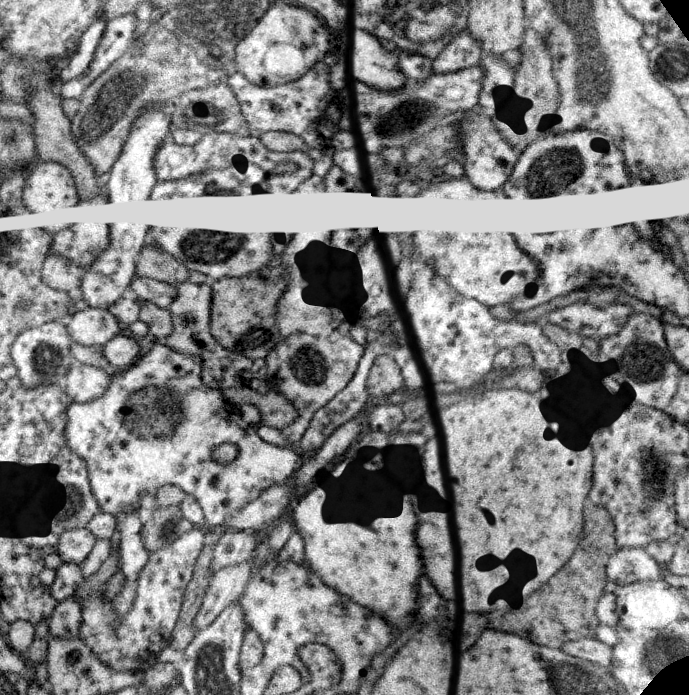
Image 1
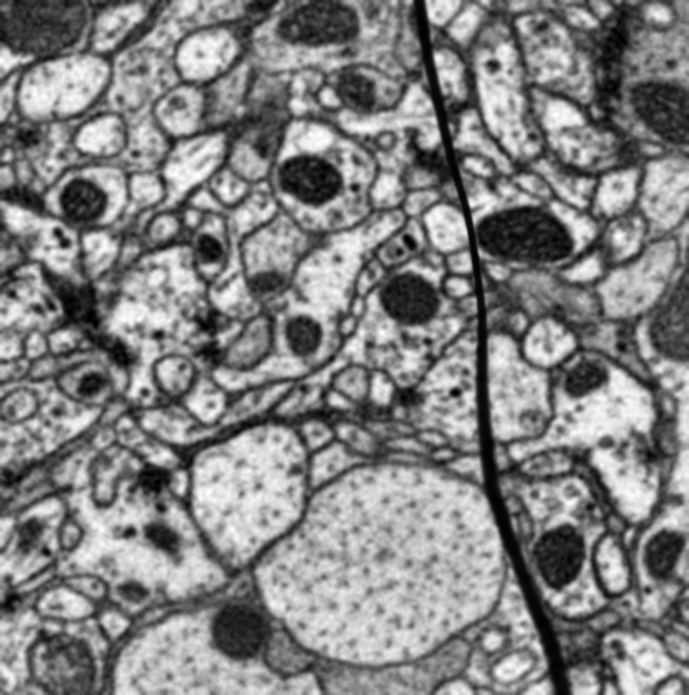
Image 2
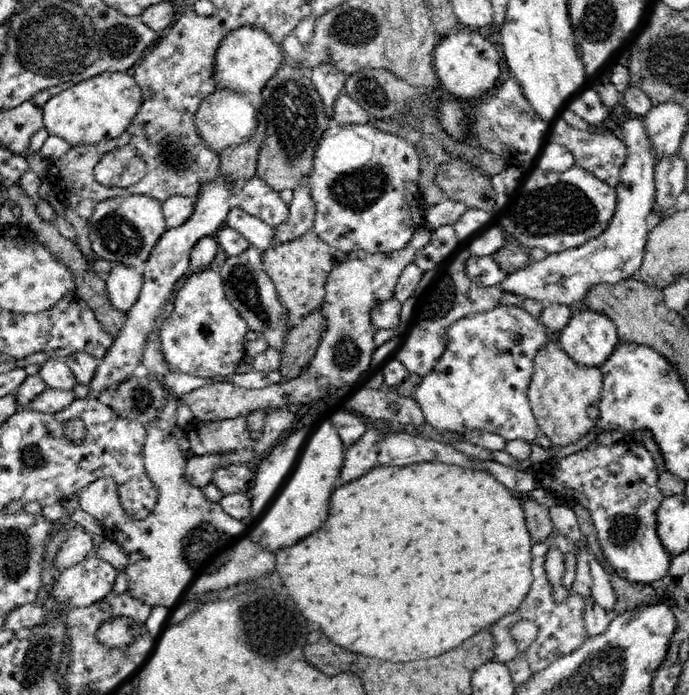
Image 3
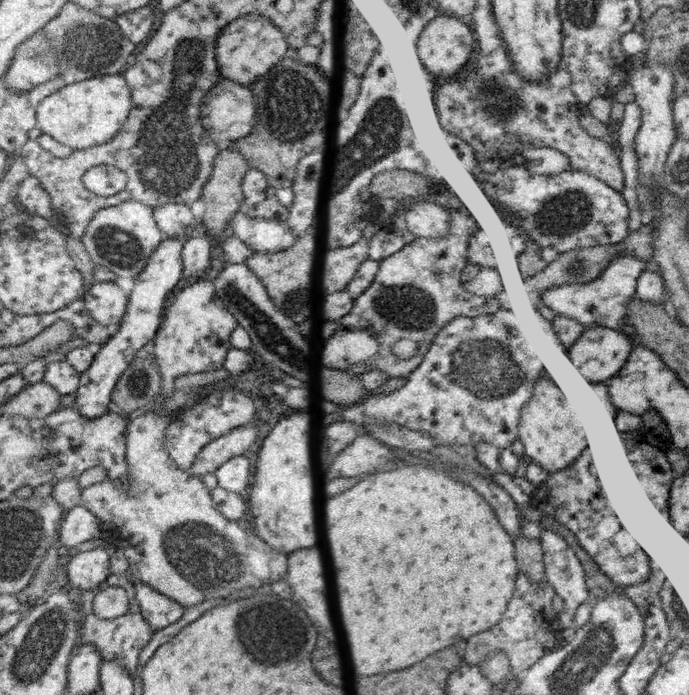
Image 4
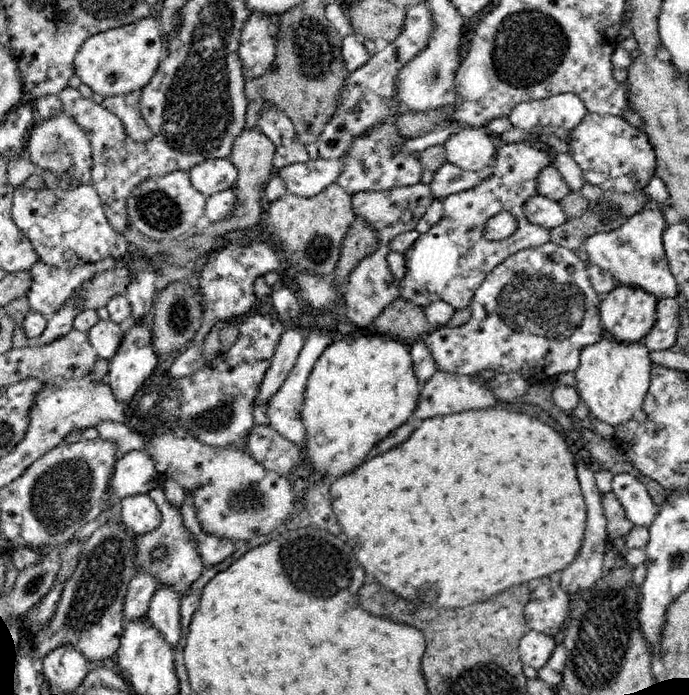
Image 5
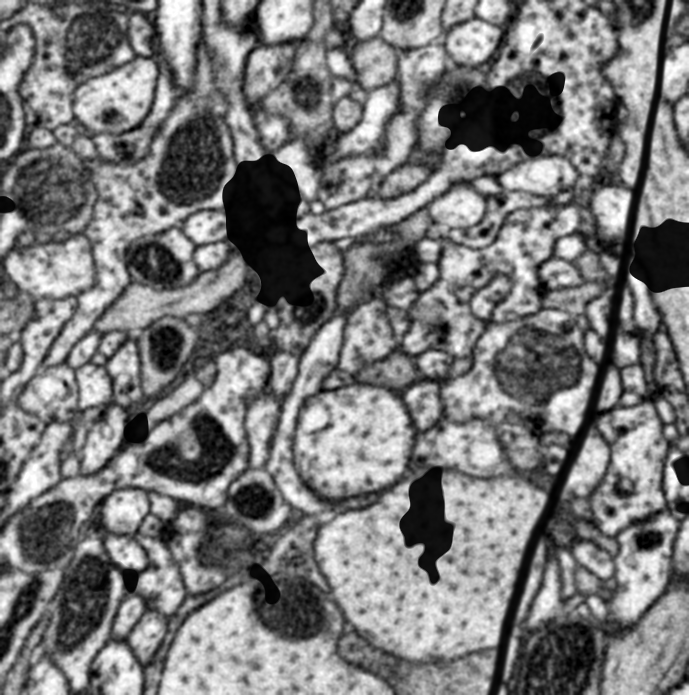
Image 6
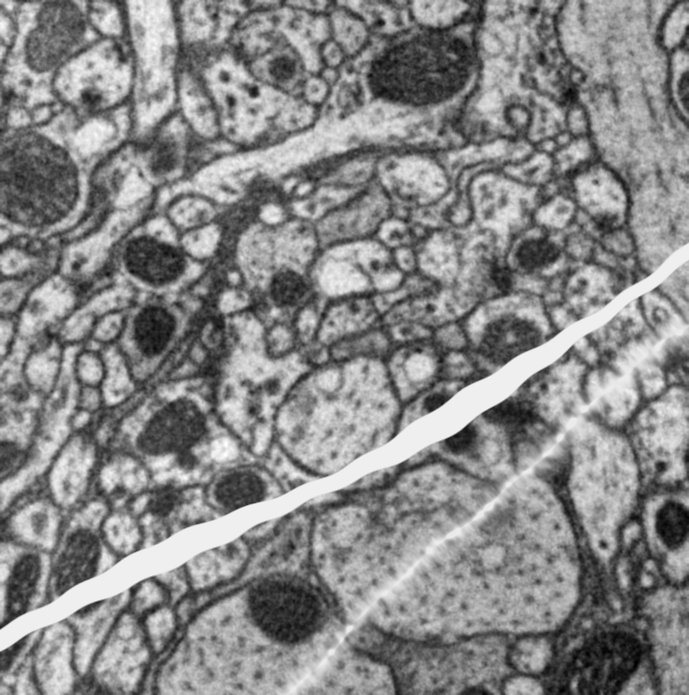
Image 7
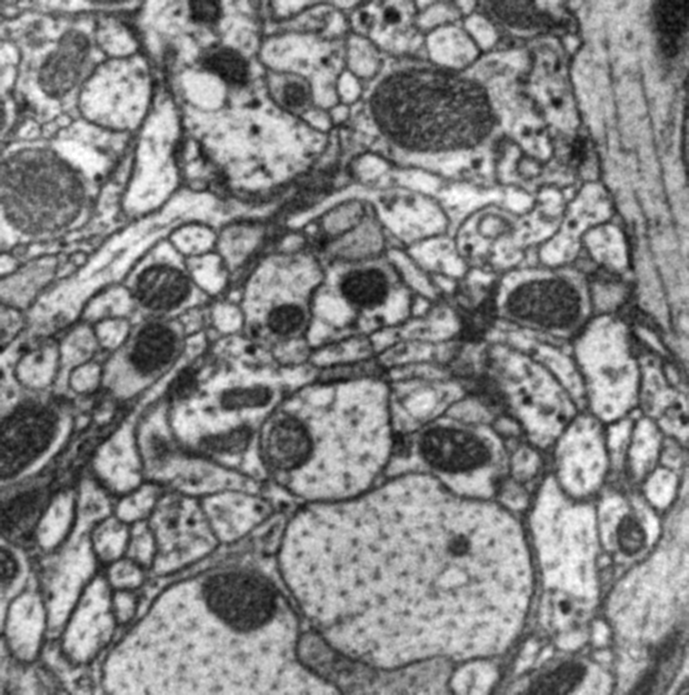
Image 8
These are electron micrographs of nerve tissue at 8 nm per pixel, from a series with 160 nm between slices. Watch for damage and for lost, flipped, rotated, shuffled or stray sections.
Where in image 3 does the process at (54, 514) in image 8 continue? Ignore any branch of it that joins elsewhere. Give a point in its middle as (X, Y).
(171, 260)

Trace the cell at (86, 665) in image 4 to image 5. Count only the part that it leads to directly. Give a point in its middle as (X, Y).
(138, 599)

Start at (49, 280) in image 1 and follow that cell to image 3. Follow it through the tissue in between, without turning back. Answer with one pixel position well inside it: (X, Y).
(227, 118)

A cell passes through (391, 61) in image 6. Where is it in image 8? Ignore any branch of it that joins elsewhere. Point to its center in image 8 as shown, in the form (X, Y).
(365, 60)

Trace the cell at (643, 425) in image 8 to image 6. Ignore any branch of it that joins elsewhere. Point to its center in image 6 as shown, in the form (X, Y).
(634, 491)

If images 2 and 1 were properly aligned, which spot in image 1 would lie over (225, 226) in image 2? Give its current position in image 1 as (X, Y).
(175, 321)

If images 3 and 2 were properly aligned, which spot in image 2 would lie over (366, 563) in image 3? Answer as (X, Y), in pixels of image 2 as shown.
(333, 564)

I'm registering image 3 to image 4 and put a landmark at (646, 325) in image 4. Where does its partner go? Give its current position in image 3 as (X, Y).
(634, 325)

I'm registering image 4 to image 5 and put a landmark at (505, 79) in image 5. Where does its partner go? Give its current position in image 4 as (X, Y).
(469, 133)

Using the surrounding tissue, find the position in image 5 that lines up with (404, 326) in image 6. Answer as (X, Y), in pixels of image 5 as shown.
(411, 269)

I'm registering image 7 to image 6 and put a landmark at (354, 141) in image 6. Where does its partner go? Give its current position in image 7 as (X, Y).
(327, 120)

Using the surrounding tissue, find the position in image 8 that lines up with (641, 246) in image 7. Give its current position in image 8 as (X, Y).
(636, 295)

